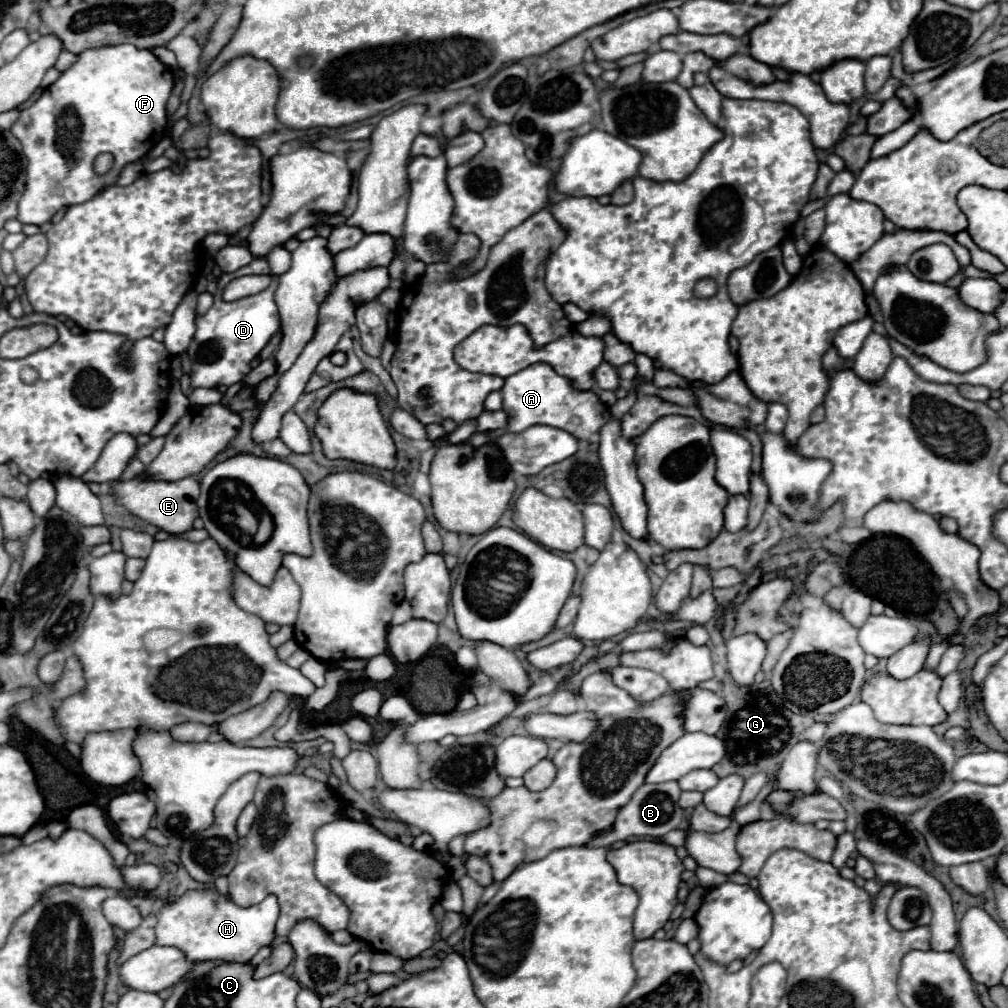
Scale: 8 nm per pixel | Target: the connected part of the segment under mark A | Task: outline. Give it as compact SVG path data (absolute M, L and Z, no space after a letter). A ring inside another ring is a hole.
M535 364L519 374L511 374L505 378L503 394L503 410L509 414L509 432L523 432L535 424L547 424L569 434L575 434L579 440L589 440L599 432L599 426L611 418L609 406L605 406L593 392L579 392L567 382L567 378L559 376L547 364Z

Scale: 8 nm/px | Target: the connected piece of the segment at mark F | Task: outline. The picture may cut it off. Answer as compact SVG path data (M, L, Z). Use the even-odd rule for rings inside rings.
M117 44L81 52L79 60L69 70L65 70L61 78L51 84L33 106L21 110L19 120L11 126L11 132L23 142L23 154L27 154L29 160L27 186L19 200L17 218L23 224L43 226L63 206L87 202L101 188L111 186L125 164L137 162L147 156L155 140L165 134L165 104L173 90L173 84L175 74L151 50L139 50L133 44ZM101 152L109 152L115 158L115 164L107 174L97 174L93 170L93 160Z

